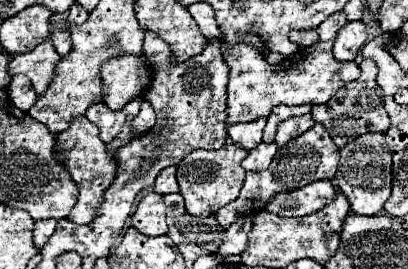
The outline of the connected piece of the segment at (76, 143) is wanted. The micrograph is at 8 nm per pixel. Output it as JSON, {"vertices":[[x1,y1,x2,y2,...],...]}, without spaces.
{"vertices":[[81,115,81,117,73,119,73,123,69,125,69,129,65,129,65,131,61,131,57,135,57,141,55,141,55,159,65,165,65,169,71,175,71,179,79,187,79,201,71,209,71,213,69,213,67,219,73,221,73,223,77,223,77,225,91,223,95,219,95,213,97,213,99,205,101,205,103,193,107,191,107,187,113,183,113,179,117,175,117,163,115,163,113,153,109,153,107,145,101,141,99,129,85,115]]}

